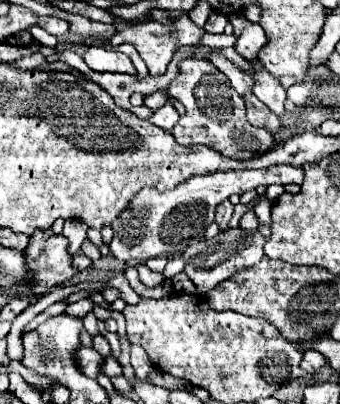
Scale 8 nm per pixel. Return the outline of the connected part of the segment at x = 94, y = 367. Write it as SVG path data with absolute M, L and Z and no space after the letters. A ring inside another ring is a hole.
M80 346L74 354L76 358L76 364L78 364L78 370L90 378L96 378L98 372L100 372L100 364L102 364L102 356L94 350L94 348L86 348L86 346Z

